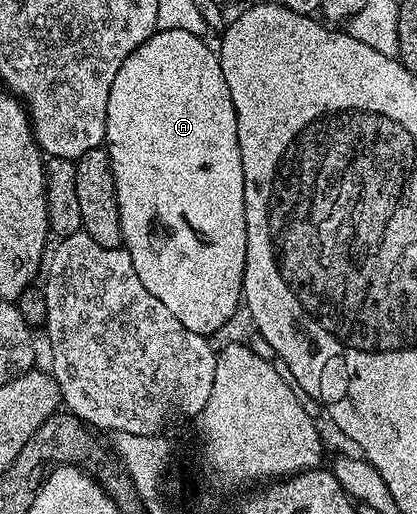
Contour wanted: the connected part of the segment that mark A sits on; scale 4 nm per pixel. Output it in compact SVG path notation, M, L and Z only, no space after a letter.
M158 29L152 33L127 59L123 59L123 67L119 67L119 75L115 75L115 83L111 83L111 95L107 95L107 131L105 145L109 151L109 162L115 179L115 195L119 203L119 223L123 227L123 247L131 255L131 263L135 263L135 275L139 275L143 287L187 327L187 331L195 331L206 335L214 335L243 305L243 275L247 259L247 223L245 222L245 180L243 179L243 159L239 151L239 135L237 134L237 116L235 103L231 103L231 91L227 87L227 79L223 79L221 58L205 46L200 37L191 35L191 31L178 29Z

